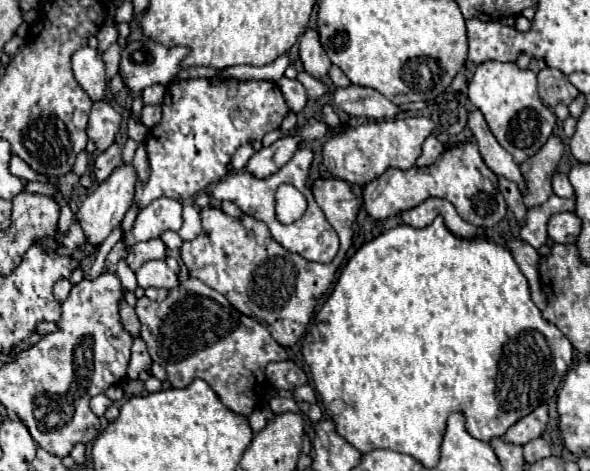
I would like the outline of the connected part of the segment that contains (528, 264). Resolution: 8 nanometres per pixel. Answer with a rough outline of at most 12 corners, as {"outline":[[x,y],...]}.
{"outline":[[504,237],[520,271],[528,279],[532,301],[544,311],[546,297],[540,291],[540,255],[516,237]]}

